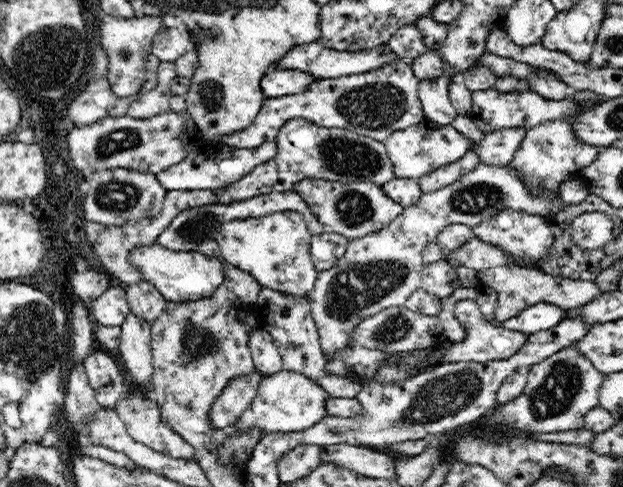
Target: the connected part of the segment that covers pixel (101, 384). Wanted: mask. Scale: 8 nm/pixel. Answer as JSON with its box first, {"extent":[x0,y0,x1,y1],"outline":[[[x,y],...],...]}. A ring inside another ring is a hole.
{"extent":[84,348,130,410],"outline":[[[101,348],[84,360],[90,386],[99,406],[115,410],[118,400],[130,390],[128,378],[118,370],[118,364]]]}

